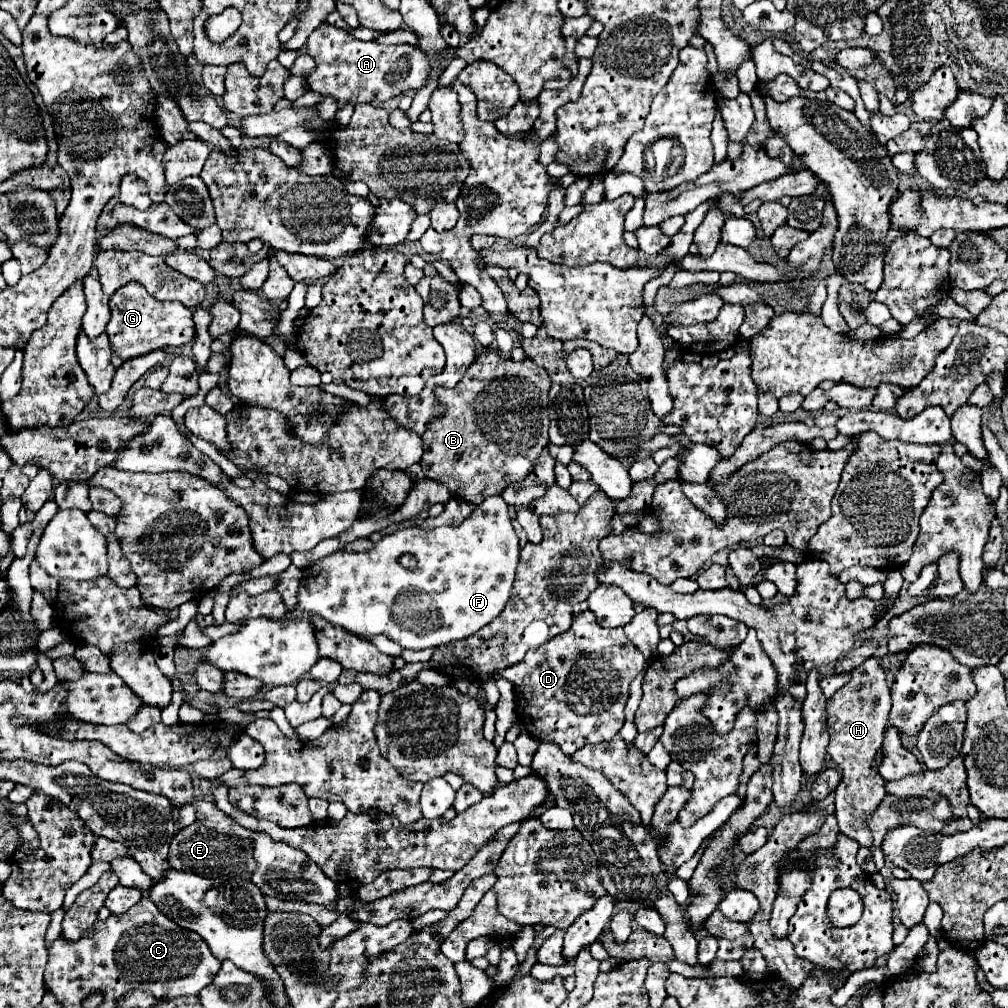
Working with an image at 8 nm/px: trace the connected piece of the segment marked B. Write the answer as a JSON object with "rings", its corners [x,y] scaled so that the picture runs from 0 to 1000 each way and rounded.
{"rings":[[[485,345],[473,352],[468,362],[476,360],[486,360],[492,366],[486,368],[486,372],[482,370],[482,374],[478,376],[476,364],[468,364],[464,370],[464,380],[456,376],[450,386],[433,384],[433,398],[438,400],[442,408],[425,420],[419,432],[421,451],[417,455],[417,461],[425,475],[440,479],[448,491],[470,501],[476,501],[486,491],[496,491],[502,481],[524,473],[524,469],[528,467],[538,445],[544,441],[544,388],[548,384],[542,366],[526,356],[510,360],[508,356],[502,356],[496,348]]]}

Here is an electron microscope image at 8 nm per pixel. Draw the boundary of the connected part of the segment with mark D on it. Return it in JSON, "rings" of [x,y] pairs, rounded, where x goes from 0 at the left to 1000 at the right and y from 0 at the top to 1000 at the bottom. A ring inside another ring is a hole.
{"rings":[[[577,606],[569,612],[567,622],[560,630],[554,630],[544,638],[536,640],[534,644],[524,646],[522,652],[512,658],[512,662],[500,664],[498,670],[510,680],[510,688],[514,693],[514,711],[520,723],[534,735],[548,735],[556,739],[562,749],[567,749],[581,737],[597,737],[613,729],[619,719],[623,678],[639,664],[639,658],[639,650],[615,622],[599,624],[593,620],[591,610],[587,610],[587,606]],[[611,674],[617,682],[615,688],[607,688],[605,684],[605,678]]]}

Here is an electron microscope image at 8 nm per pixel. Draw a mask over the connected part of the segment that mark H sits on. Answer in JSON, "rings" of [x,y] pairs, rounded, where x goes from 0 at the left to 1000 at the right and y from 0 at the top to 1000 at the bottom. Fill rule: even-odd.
{"rings":[[[859,654],[843,668],[843,676],[819,695],[821,707],[821,749],[835,765],[835,775],[829,783],[829,813],[831,820],[843,832],[849,832],[855,840],[865,838],[865,824],[861,822],[861,813],[869,805],[871,797],[877,793],[877,773],[863,765],[869,743],[877,735],[877,721],[881,719],[883,707],[883,684],[877,676],[877,666],[871,654]],[[857,670],[857,672],[847,672]]]}

